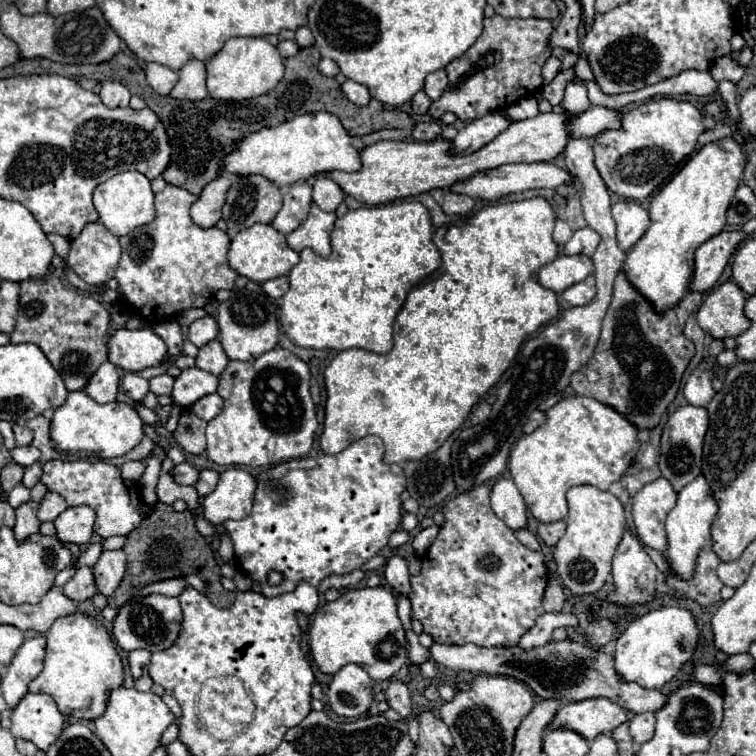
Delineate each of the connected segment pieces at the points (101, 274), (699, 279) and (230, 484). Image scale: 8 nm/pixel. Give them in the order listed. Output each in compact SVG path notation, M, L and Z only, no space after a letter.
M102 222L86 224L82 234L72 240L66 260L86 284L106 284L118 268L118 238Z
M722 230L714 238L706 240L696 250L694 278L692 278L690 290L700 290L700 292L710 290L716 284L716 280L720 278L722 270L726 268L732 252L744 238L746 238L746 234L742 230L732 230L732 232Z
M228 468L208 496L202 498L204 516L210 524L220 526L226 520L240 520L252 512L256 480L242 468Z

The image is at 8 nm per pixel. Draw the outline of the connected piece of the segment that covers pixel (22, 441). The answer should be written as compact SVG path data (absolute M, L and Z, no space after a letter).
M14 426L14 436L16 436L16 446L28 446L34 438L34 432L28 426Z

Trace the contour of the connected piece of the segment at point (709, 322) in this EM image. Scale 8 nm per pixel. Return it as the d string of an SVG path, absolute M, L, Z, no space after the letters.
M734 282L718 286L698 308L698 326L718 340L740 336L750 326L750 320L744 314L744 302L746 296Z

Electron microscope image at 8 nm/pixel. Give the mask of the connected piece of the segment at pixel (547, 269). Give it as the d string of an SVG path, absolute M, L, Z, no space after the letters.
M558 256L538 272L538 282L554 292L564 292L572 284L582 282L594 272L594 264L588 256Z

